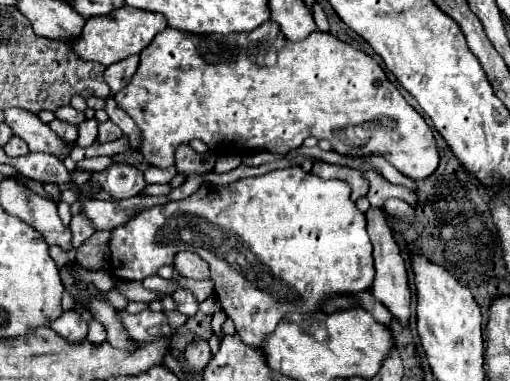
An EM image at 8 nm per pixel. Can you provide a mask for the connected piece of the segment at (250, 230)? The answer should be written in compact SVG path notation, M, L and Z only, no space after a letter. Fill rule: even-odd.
M302 167L276 169L230 185L204 183L182 201L170 201L140 211L132 221L112 231L112 273L118 279L142 281L156 275L160 267L172 265L178 251L196 251L210 265L210 279L214 281L214 291L224 313L234 321L240 339L252 347L256 347L286 313L320 311L320 301L330 293L356 293L368 289L374 279L366 215L350 201L348 183L338 179L324 181L302 171ZM214 239L222 241L220 247L212 247ZM238 243L242 243L240 249L236 249Z

